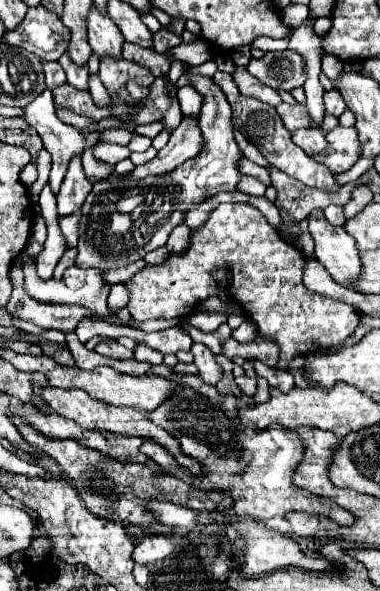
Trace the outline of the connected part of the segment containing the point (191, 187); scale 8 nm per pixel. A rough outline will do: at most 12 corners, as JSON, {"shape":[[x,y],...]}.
{"shape":[[212,78],[202,152],[170,174],[96,182],[78,268],[128,266],[182,214],[242,180],[230,104]]}

